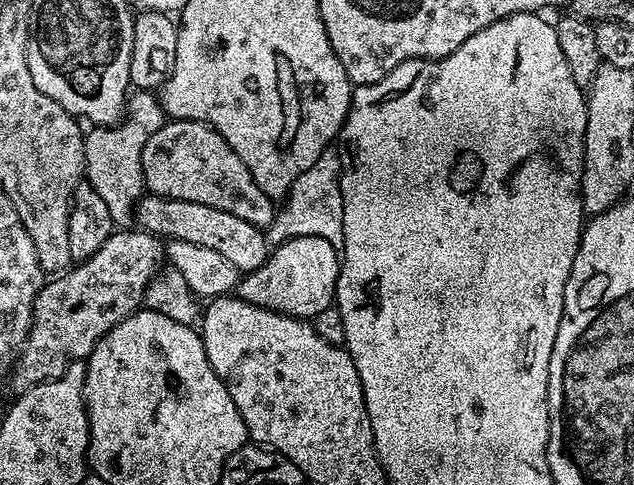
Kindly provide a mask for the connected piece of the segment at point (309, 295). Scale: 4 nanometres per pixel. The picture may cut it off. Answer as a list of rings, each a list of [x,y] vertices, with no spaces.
[[[311,236],[285,240],[271,251],[265,264],[239,279],[236,295],[239,300],[252,302],[252,306],[310,322],[314,316],[334,304],[334,287],[338,281],[339,267],[340,252],[332,246],[332,242]]]

